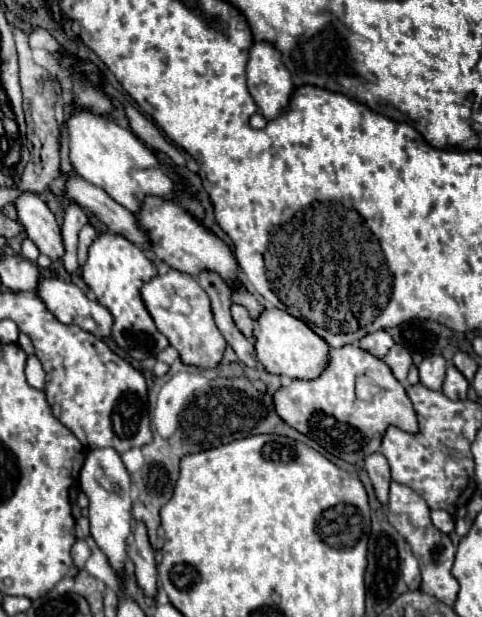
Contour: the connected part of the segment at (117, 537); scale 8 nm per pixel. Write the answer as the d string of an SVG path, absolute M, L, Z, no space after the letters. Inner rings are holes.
M96 448L90 450L86 456L86 462L80 470L80 478L78 478L78 488L88 496L90 500L90 532L92 538L96 540L96 544L102 548L102 552L108 556L112 568L116 574L120 574L124 570L124 562L126 562L126 538L130 534L130 522L132 522L132 498L130 498L130 474L120 458L120 454L112 448ZM112 482L118 482L124 490L122 496L118 496L112 490Z

